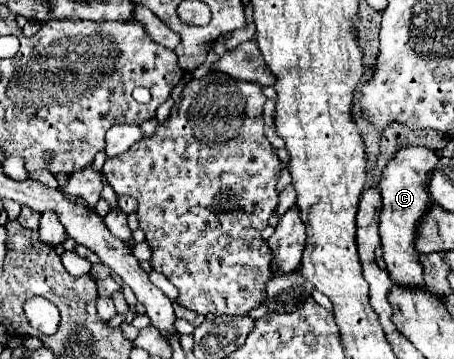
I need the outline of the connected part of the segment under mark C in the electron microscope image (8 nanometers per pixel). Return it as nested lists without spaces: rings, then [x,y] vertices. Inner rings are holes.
[[[405,146],[395,152],[395,156],[383,168],[383,180],[379,184],[383,196],[383,208],[379,214],[379,236],[383,248],[383,260],[393,282],[403,286],[425,286],[421,278],[419,252],[415,250],[415,226],[423,212],[431,206],[429,194],[425,194],[425,178],[429,170],[437,164],[435,150],[427,146]]]

